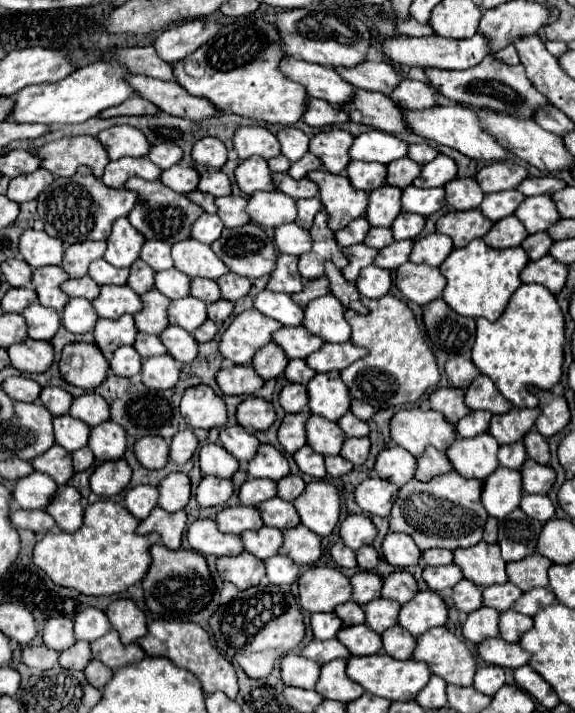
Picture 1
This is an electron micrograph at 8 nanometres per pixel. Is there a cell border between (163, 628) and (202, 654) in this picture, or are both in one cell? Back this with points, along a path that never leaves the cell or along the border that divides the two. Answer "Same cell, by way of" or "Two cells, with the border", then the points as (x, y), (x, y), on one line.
Same cell, by way of (183, 634)

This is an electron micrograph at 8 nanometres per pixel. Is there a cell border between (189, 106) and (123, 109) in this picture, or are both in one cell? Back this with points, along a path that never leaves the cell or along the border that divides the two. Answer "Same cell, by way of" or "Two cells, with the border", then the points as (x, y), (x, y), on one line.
Two cells, with the border (134, 94), (156, 105), (160, 112)

